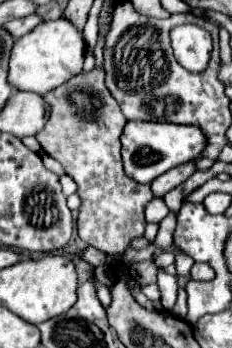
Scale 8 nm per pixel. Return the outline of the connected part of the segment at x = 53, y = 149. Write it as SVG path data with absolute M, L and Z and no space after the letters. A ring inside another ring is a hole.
M93 69L91 73L81 73L75 75L73 79L69 79L69 83L63 83L61 87L49 91L45 95L45 101L49 101L49 105L53 107L51 117L47 121L47 125L43 127L43 131L37 135L37 141L41 143L43 151L47 155L51 155L53 159L57 159L65 173L77 183L77 195L81 199L81 207L79 207L79 215L75 221L77 233L79 237L91 245L97 247L103 253L113 253L113 255L121 255L131 239L135 239L137 235L143 235L145 231L145 203L149 203L153 199L151 187L149 185L141 185L133 179L129 179L123 171L121 165L121 131L127 123L125 115L121 113L121 109L117 107L117 101L109 95L105 83L105 73L103 69Z

